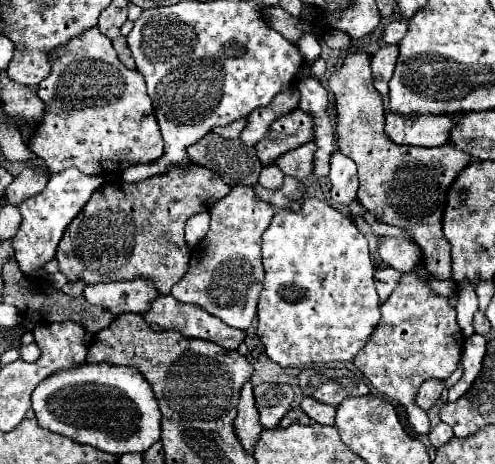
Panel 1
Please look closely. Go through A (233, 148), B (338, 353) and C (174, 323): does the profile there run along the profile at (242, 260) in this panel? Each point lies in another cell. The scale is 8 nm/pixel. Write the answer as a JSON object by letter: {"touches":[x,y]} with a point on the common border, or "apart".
{"A":{"touches":[241,185]},"B":{"touches":[262,263]},"C":{"touches":[207,312]}}

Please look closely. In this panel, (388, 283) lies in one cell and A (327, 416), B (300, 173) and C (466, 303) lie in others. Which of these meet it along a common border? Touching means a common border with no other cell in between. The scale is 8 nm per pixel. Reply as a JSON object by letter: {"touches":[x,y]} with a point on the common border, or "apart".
{"A":"apart","B":"apart","C":"apart"}

